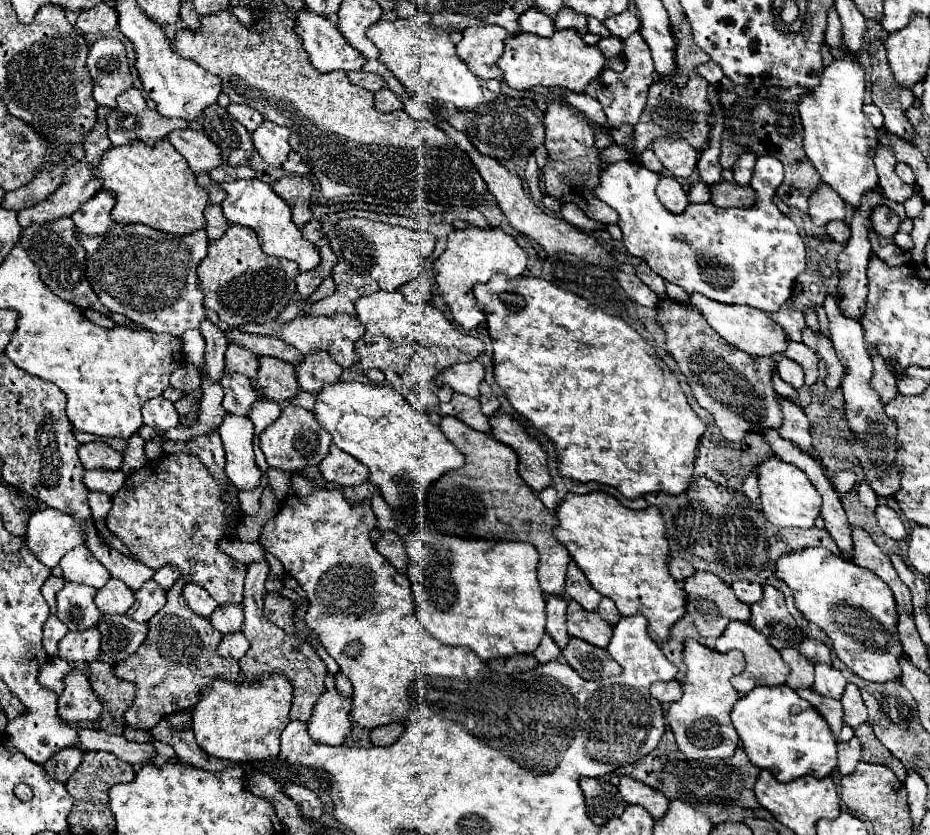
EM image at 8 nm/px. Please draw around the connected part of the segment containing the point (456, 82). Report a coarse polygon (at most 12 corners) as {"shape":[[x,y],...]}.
{"shape":[[380,19],[366,31],[408,91],[472,111],[480,79],[448,31]]}

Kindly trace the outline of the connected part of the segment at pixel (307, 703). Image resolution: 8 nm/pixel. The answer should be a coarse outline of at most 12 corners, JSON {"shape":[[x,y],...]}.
{"shape":[[250,563],[244,585],[244,679],[284,675],[290,719],[308,723],[326,665],[312,645],[262,615],[268,565]]}

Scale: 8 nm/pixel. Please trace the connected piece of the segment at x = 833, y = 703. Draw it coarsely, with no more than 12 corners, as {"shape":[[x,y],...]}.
{"shape":[[812,689],[796,691],[828,723],[840,739],[842,705],[838,699],[816,695]]}

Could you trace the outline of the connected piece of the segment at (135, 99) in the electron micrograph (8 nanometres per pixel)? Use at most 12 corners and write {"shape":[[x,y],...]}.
{"shape":[[130,87],[110,109],[112,145],[154,145],[170,131],[188,127],[148,109]]}

